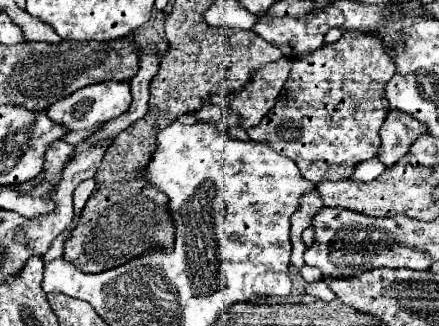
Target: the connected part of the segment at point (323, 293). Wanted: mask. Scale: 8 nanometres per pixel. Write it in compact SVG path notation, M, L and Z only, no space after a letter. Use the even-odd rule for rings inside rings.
M316 281L316 285L306 285L304 293L312 295L314 299L320 299L320 301L334 301L336 299L332 289L328 289L326 281Z

